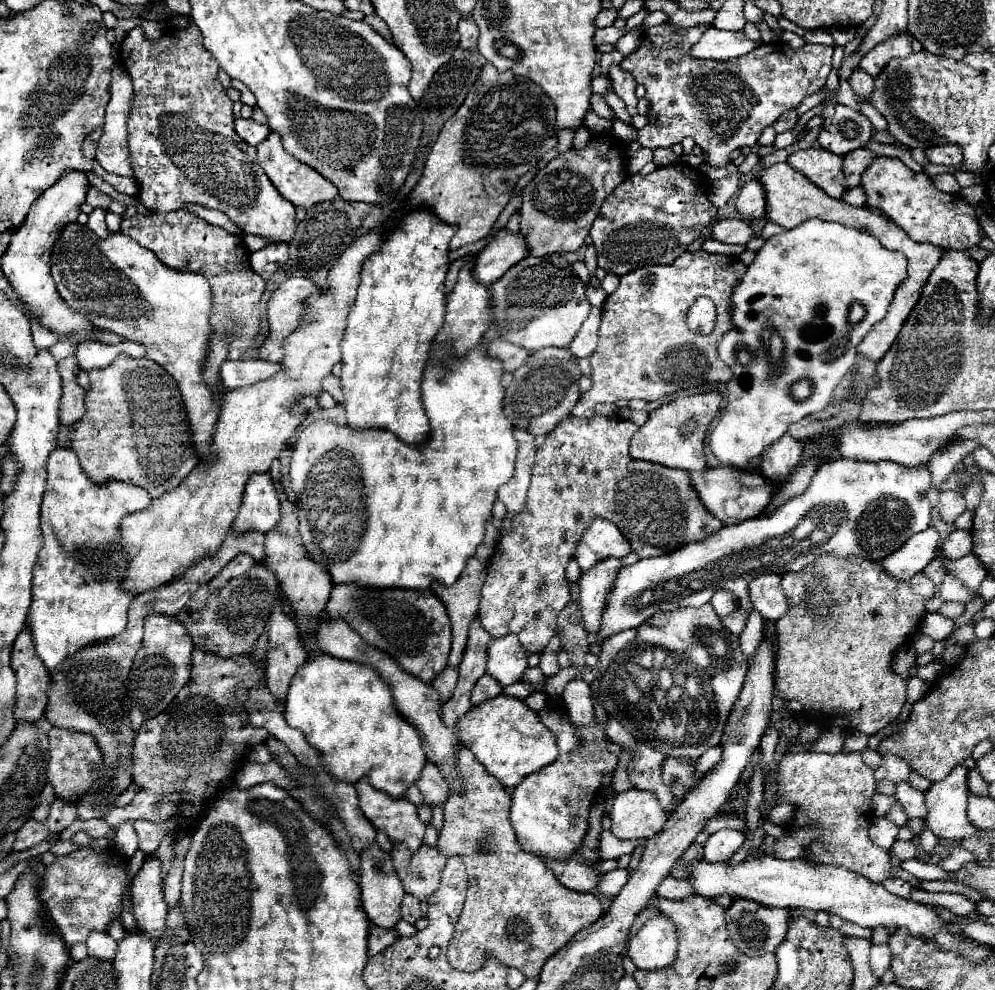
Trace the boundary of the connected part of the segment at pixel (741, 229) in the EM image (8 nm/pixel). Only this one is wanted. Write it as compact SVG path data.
M731 218L731 220L721 220L713 226L711 234L719 240L719 242L727 242L727 244L747 244L753 238L753 230L751 230L751 220L741 220L741 218Z

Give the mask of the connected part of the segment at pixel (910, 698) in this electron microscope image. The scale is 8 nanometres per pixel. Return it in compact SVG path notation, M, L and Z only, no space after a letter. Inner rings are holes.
M911 677L907 681L907 702L915 704L921 696L925 696L929 690L927 682L918 679L918 677Z

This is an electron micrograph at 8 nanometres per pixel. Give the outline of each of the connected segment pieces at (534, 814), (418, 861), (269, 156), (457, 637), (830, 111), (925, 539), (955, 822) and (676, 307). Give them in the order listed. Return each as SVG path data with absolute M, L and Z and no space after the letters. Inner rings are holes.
M549 706L539 712L539 718L555 734L559 746L559 758L539 772L525 776L515 788L511 800L511 824L515 828L517 840L523 850L535 856L547 856L553 860L567 860L581 842L589 828L589 810L595 794L601 788L601 780L613 774L617 766L617 756L611 752L589 752L579 746L579 738L573 732L569 716L565 716L557 706Z
M395 844L391 858L407 894L419 900L427 900L431 894L435 894L447 862L437 848L423 844L417 852L409 852L405 844Z
M271 132L263 144L257 146L257 156L259 156L259 162L265 170L265 174L269 176L269 180L275 184L275 188L279 190L279 194L283 198L287 198L293 206L301 206L301 208L311 208L315 206L317 202L323 202L323 200L333 200L337 196L337 188L335 184L331 184L329 180L325 180L323 176L319 176L313 168L309 168L307 164L299 162L295 156L287 154L283 144L281 144L281 138L279 134Z
M471 558L461 574L461 578L453 586L443 586L435 582L431 586L431 592L439 596L439 600L445 604L449 620L451 620L451 632L453 632L453 646L449 654L449 666L457 668L463 658L463 650L467 644L467 632L469 624L475 620L481 600L481 586L485 582L485 566Z
M835 96L823 102L823 130L819 134L821 148L833 154L847 154L851 150L867 146L873 134L873 126L869 118L861 112L841 106L835 102Z
M929 526L927 530L913 534L897 552L881 560L881 566L897 580L909 580L923 572L925 566L937 558L939 532Z
M957 766L951 774L935 782L927 794L927 826L929 830L943 840L963 840L971 838L977 828L967 818L967 768Z
M705 250L685 252L669 266L641 266L631 274L621 278L619 288L607 296L603 304L603 318L599 328L599 346L595 354L589 358L593 366L593 388L581 394L579 404L571 410L573 416L591 418L595 416L595 406L599 402L617 402L617 400L659 400L667 394L673 394L683 388L693 388L701 384L713 382L729 382L731 368L719 358L717 342L721 336L731 330L731 294L735 284L741 280L745 272L745 264L739 258L723 256L723 254L707 254ZM699 296L709 296L717 306L717 322L711 334L701 336L687 328L685 314L693 300Z

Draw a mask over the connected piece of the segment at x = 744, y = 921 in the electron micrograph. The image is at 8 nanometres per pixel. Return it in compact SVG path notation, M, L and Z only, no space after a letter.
M733 900L727 908L727 930L735 942L735 946L747 956L761 956L767 952L775 952L775 948L785 940L787 918L791 912L787 908L765 908L753 900Z

